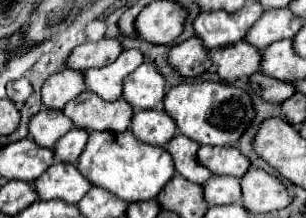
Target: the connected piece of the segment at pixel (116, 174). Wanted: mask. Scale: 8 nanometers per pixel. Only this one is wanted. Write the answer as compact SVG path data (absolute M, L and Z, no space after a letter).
M89 132L89 140L85 144L85 150L79 156L77 170L93 184L99 186L113 196L125 200L125 202L143 202L153 200L163 184L175 174L173 160L165 148L141 144L133 138L133 134L121 132Z

